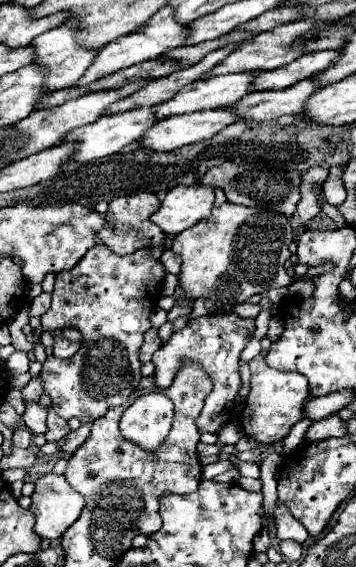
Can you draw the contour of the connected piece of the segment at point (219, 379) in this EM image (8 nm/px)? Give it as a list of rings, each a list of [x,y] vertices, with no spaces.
[[[234,313],[224,315],[224,317],[190,319],[186,323],[186,327],[180,329],[180,331],[174,331],[172,337],[152,357],[152,363],[156,365],[154,381],[156,381],[156,387],[160,387],[160,389],[172,385],[172,379],[174,379],[176,371],[180,369],[180,363],[186,361],[186,359],[202,363],[202,367],[212,375],[214,389],[206,397],[204,409],[202,409],[202,413],[196,421],[200,433],[218,435],[218,431],[230,421],[230,415],[234,411],[234,399],[236,399],[236,395],[242,387],[242,381],[240,381],[240,375],[238,375],[238,359],[240,359],[242,349],[248,343],[250,331],[254,331],[254,321],[240,319]]]

